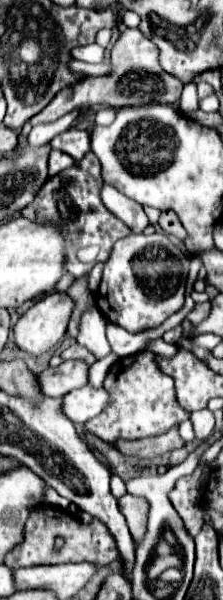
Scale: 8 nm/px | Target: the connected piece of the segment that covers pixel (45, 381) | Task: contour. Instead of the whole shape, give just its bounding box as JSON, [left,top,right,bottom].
[38,361,88,397]

